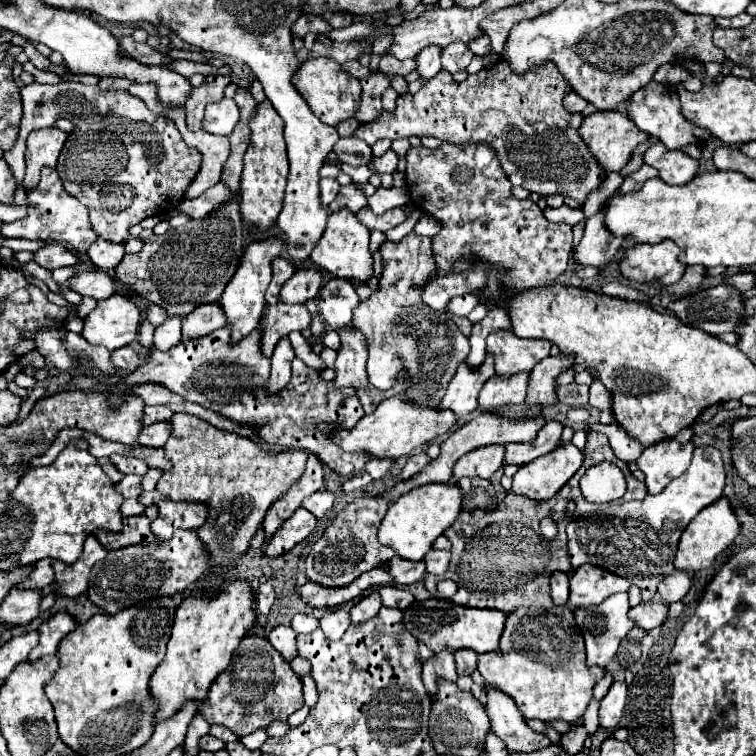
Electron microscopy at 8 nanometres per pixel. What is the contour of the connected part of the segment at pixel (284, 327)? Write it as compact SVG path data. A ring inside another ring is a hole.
M272 304L264 308L262 314L262 338L260 338L260 348L264 356L270 356L274 346L286 338L294 330L304 330L310 326L310 314L304 304Z

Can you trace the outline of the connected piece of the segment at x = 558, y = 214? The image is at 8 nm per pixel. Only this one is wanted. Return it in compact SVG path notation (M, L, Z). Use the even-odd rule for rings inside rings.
M562 204L560 208L550 208L548 206L548 208L544 208L544 218L548 218L550 222L564 222L568 226L574 226L584 218L584 212L576 210L576 208L570 208L566 204Z

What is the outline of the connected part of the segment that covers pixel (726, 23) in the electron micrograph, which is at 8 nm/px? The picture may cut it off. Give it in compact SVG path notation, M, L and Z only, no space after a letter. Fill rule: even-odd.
M746 12L744 14L738 14L738 16L732 16L732 18L716 18L714 20L720 28L744 28L752 22L752 16L748 16Z

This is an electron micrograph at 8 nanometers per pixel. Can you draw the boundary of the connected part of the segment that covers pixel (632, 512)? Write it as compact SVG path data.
M712 446L696 448L688 470L680 478L674 478L660 494L646 494L646 498L638 500L638 502L594 506L586 516L570 520L570 524L566 526L568 556L570 556L570 562L572 562L572 568L568 570L568 576L572 576L576 572L576 568L580 568L582 564L594 564L594 566L600 566L600 568L616 574L616 576L628 578L632 584L636 584L642 592L642 602L652 600L654 594L656 594L658 582L674 570L672 562L674 562L676 546L678 546L678 540L680 540L684 528L690 524L690 520L702 508L710 506L712 502L716 502L722 496L724 482L726 482L726 470L724 470L724 462L722 462L720 452Z

